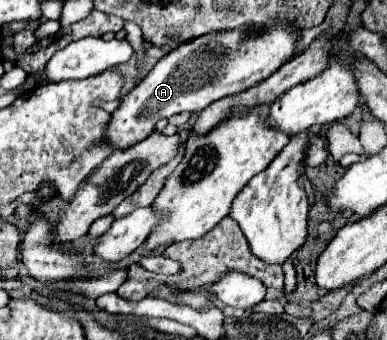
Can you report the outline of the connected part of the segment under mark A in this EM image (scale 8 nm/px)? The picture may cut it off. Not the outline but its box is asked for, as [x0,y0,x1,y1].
[103,27,295,149]

